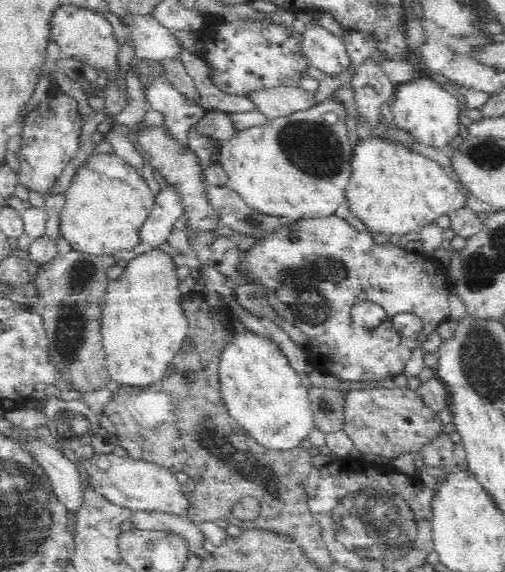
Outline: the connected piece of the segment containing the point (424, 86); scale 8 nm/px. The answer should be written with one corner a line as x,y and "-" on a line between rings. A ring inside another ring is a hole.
427,76
400,84
389,104
392,122
409,133
414,143
442,149
450,146
460,133
460,107
456,97
443,90

